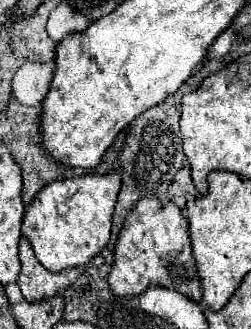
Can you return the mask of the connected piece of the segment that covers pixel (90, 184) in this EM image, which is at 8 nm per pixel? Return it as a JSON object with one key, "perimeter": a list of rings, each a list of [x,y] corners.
{"perimeter":[[[86,174],[70,180],[50,182],[36,194],[34,202],[26,208],[22,234],[30,240],[36,258],[50,272],[86,266],[100,254],[110,240],[110,224],[120,192],[120,174]]]}

